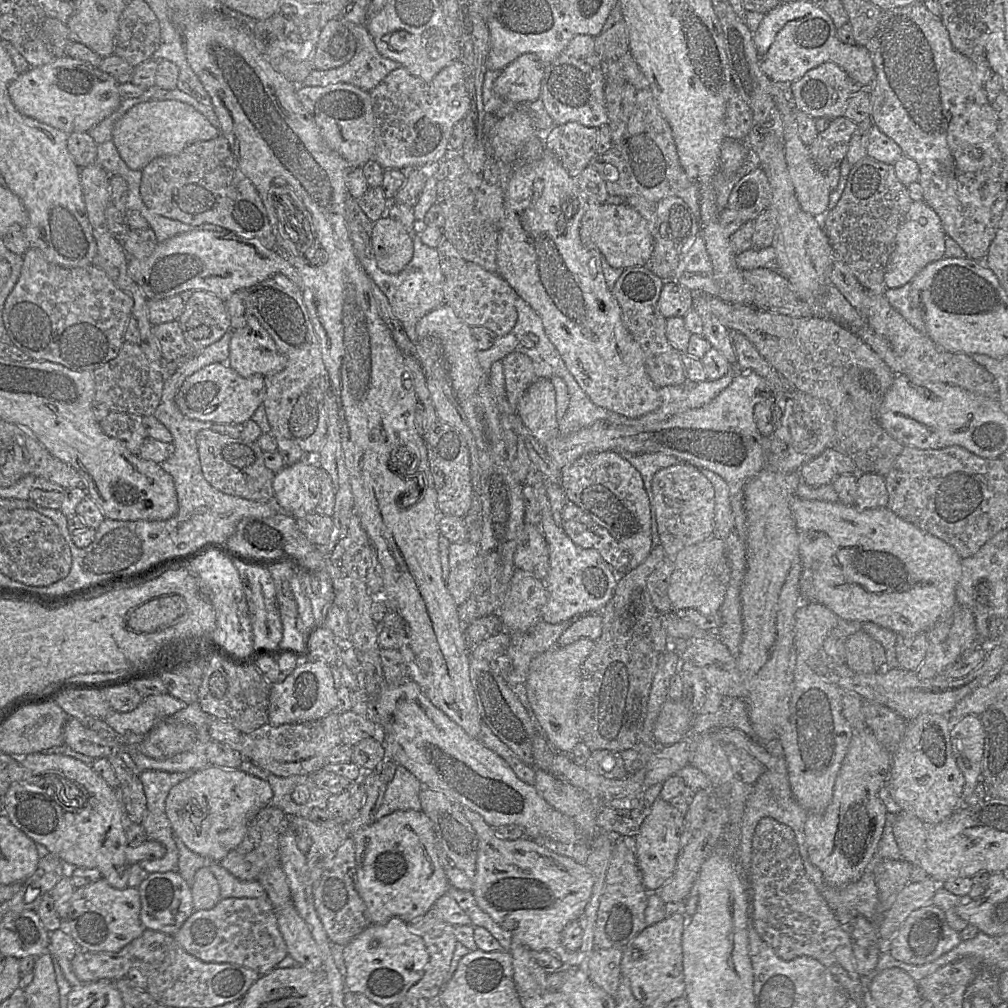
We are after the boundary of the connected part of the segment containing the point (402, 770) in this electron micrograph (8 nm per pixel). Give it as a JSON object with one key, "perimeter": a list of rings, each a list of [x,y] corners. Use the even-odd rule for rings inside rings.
{"perimeter":[[[398,766],[394,778],[388,783],[384,800],[375,820],[397,810],[422,810],[419,793],[422,783],[404,766]]]}

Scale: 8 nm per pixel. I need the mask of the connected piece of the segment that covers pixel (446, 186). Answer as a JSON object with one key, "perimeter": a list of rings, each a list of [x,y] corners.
{"perimeter":[[[460,153],[447,154],[433,166],[437,179],[436,203],[443,210],[444,239],[448,240],[467,261],[497,273],[497,248],[504,190],[499,184],[487,183],[482,174],[473,173]]]}

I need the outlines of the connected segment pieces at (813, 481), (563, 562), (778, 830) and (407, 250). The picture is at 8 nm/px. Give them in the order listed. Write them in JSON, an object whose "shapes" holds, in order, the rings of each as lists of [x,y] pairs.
{"shapes":[[[[832,448],[804,464],[798,473],[801,480],[812,487],[830,484],[839,475],[859,474],[850,457]]],[[[540,472],[532,475],[531,486],[537,489],[541,504],[540,528],[549,547],[550,567],[544,580],[548,591],[548,600],[543,608],[543,620],[551,624],[560,624],[572,622],[586,614],[601,614],[604,607],[613,598],[622,574],[616,572],[596,550],[576,545],[563,528],[555,523],[546,493],[546,483],[546,478]]],[[[773,818],[763,819],[753,843],[748,880],[753,898],[753,923],[761,939],[783,960],[808,956],[820,961],[848,996],[850,1007],[862,1007],[862,976],[856,970],[854,942],[809,880],[795,833],[789,826]]],[[[386,214],[374,222],[372,247],[379,268],[388,274],[401,272],[414,252],[410,233]]]]}

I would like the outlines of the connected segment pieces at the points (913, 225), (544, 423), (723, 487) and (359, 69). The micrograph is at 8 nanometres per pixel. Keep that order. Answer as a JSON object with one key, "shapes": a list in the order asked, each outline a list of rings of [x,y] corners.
{"shapes":[[[[913,201],[898,229],[885,269],[886,288],[894,289],[909,283],[929,263],[943,259],[946,238],[947,235],[937,213],[924,201]]],[[[537,379],[518,403],[518,415],[531,434],[546,448],[560,436],[556,390],[550,379]]],[[[699,469],[714,488],[715,516],[713,537],[725,540],[734,527],[731,506],[731,491],[726,481],[718,474],[707,469]]],[[[348,23],[347,27],[357,42],[356,51],[351,60],[333,69],[314,69],[301,85],[327,86],[342,82],[370,92],[387,74],[401,67],[398,62],[378,52],[366,24]]]]}

